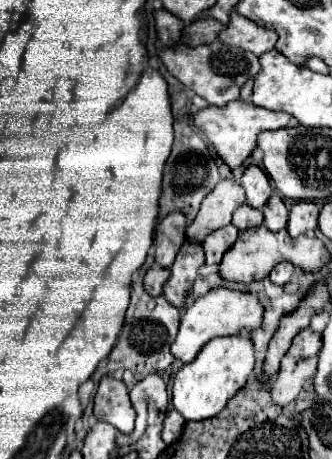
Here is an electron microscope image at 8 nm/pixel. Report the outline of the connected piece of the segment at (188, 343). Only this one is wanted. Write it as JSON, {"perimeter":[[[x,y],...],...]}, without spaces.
{"perimeter":[[[224,287],[218,289],[210,289],[206,295],[198,297],[192,305],[186,307],[184,317],[180,319],[180,331],[176,341],[172,343],[172,355],[176,359],[180,359],[182,363],[190,363],[198,351],[202,349],[204,343],[208,343],[214,337],[224,337],[224,335],[236,335],[240,333],[244,327],[246,329],[254,329],[260,325],[262,321],[262,305],[258,301],[256,295],[250,293],[238,293],[238,291],[230,291]]]}

